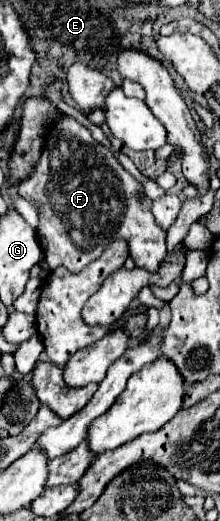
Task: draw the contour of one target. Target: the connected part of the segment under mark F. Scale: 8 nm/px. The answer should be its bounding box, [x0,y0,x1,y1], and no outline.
[18,116,168,274]

